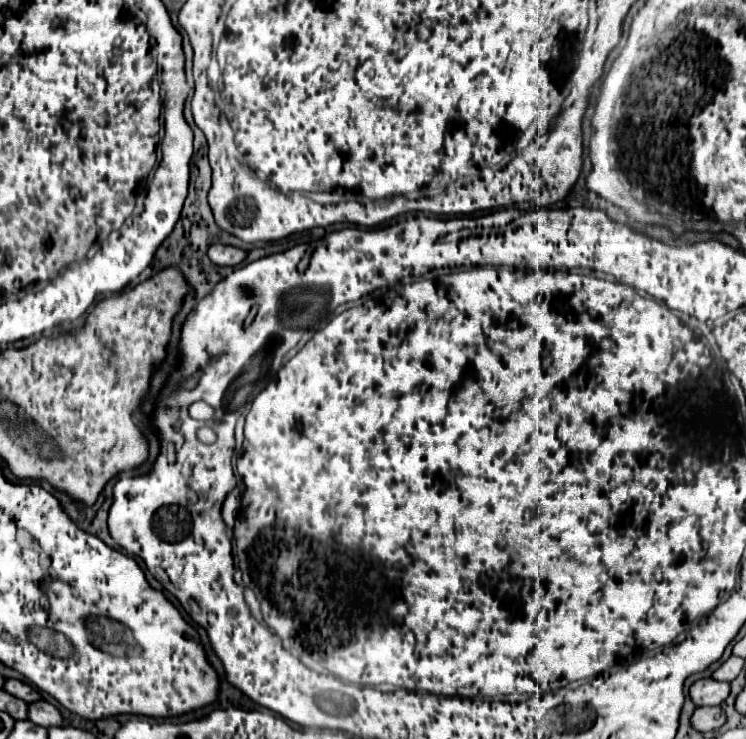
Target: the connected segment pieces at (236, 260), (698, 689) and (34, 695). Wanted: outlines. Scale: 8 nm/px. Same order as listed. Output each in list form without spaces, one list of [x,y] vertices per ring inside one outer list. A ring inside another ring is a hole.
[[[212,244],[208,250],[208,258],[218,266],[238,266],[246,258],[246,252],[234,246]]]
[[[712,678],[696,680],[690,686],[690,698],[696,706],[718,706],[730,694],[728,682],[716,682]]]
[[[6,680],[4,686],[2,686],[2,690],[6,690],[8,694],[12,694],[12,696],[16,696],[16,698],[28,702],[28,704],[40,700],[38,690],[34,690],[30,684],[24,684],[24,682],[20,682],[20,680]]]

